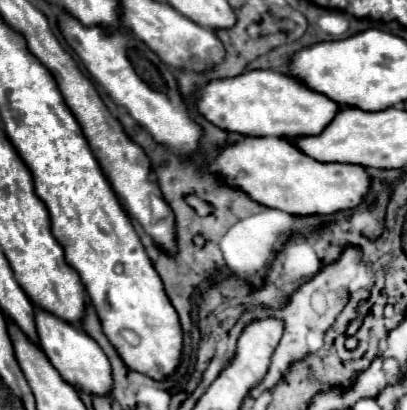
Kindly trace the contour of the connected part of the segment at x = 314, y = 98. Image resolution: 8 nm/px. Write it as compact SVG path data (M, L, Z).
M246 71L232 79L210 81L200 91L200 113L216 127L250 137L284 137L290 135L320 135L322 127L334 119L340 105L318 91L310 91L300 79L282 71Z

